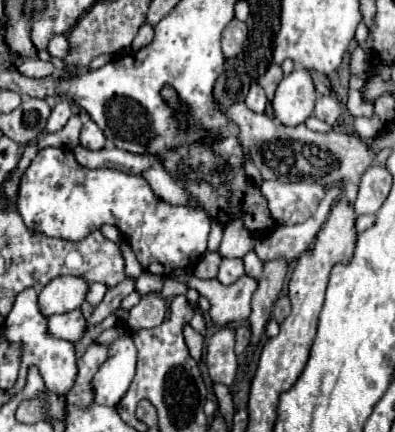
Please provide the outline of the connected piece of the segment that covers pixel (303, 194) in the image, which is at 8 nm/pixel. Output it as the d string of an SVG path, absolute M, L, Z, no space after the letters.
M264 181L260 189L268 199L268 207L278 225L304 223L316 211L326 193L326 189L318 183Z

